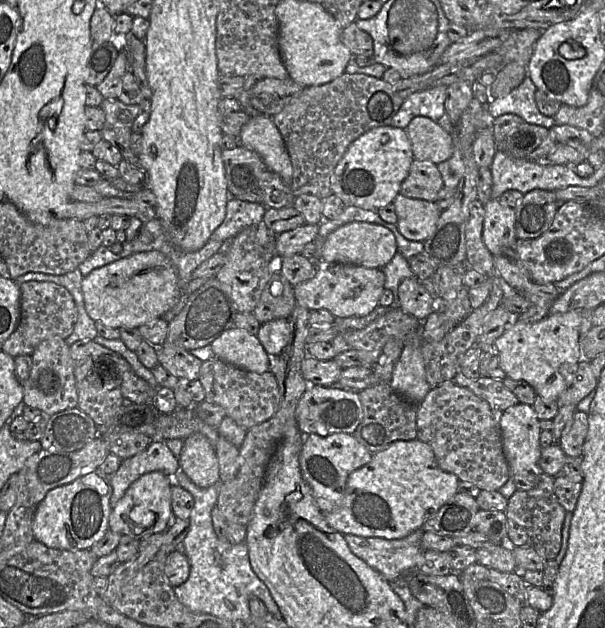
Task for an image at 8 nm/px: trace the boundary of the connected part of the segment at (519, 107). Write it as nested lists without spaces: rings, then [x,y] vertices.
[[[527,75],[517,88],[504,97],[490,99],[485,108],[493,118],[512,113],[525,122],[550,129],[555,125],[554,117],[545,116],[538,110],[534,98],[536,90],[535,84]]]

